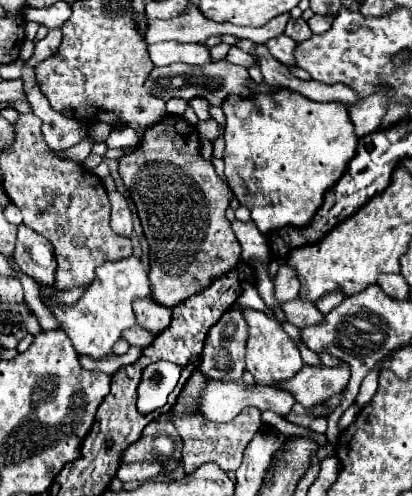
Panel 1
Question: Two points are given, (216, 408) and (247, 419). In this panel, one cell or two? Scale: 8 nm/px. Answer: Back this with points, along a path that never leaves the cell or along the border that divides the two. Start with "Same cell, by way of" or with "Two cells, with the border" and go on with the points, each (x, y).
Two cells, with the border (198, 415), (203, 416), (203, 419), (206, 419), (209, 423), (223, 424), (230, 423), (246, 408), (254, 407), (261, 411)

